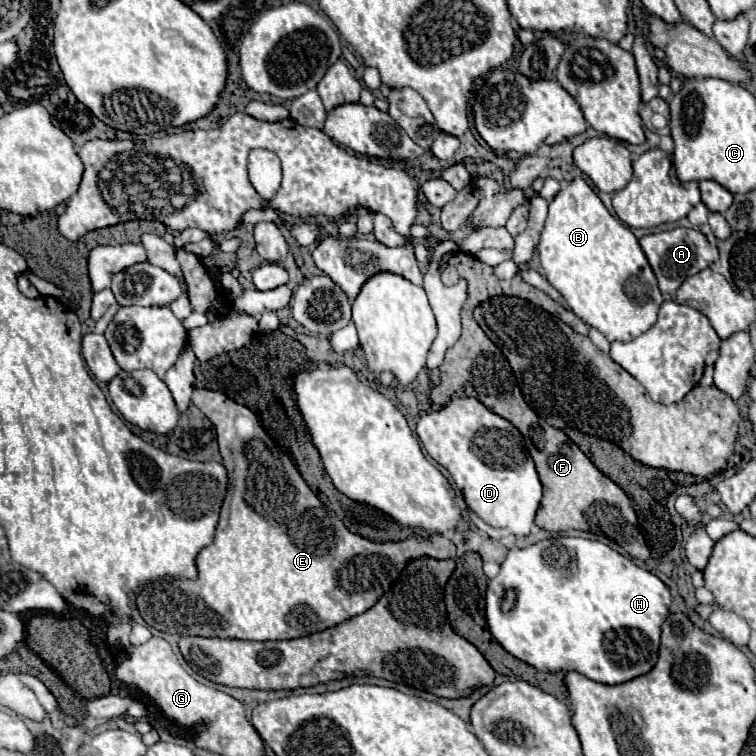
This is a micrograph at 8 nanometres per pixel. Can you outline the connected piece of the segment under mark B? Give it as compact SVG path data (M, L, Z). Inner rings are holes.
M578 177L570 181L550 203L542 239L538 243L538 253L548 283L564 297L568 309L576 313L588 327L598 329L610 343L632 341L656 323L656 315L664 299L658 289L658 281L652 275L648 259L640 249L634 233L618 217L612 217L608 213L604 203L584 179Z

